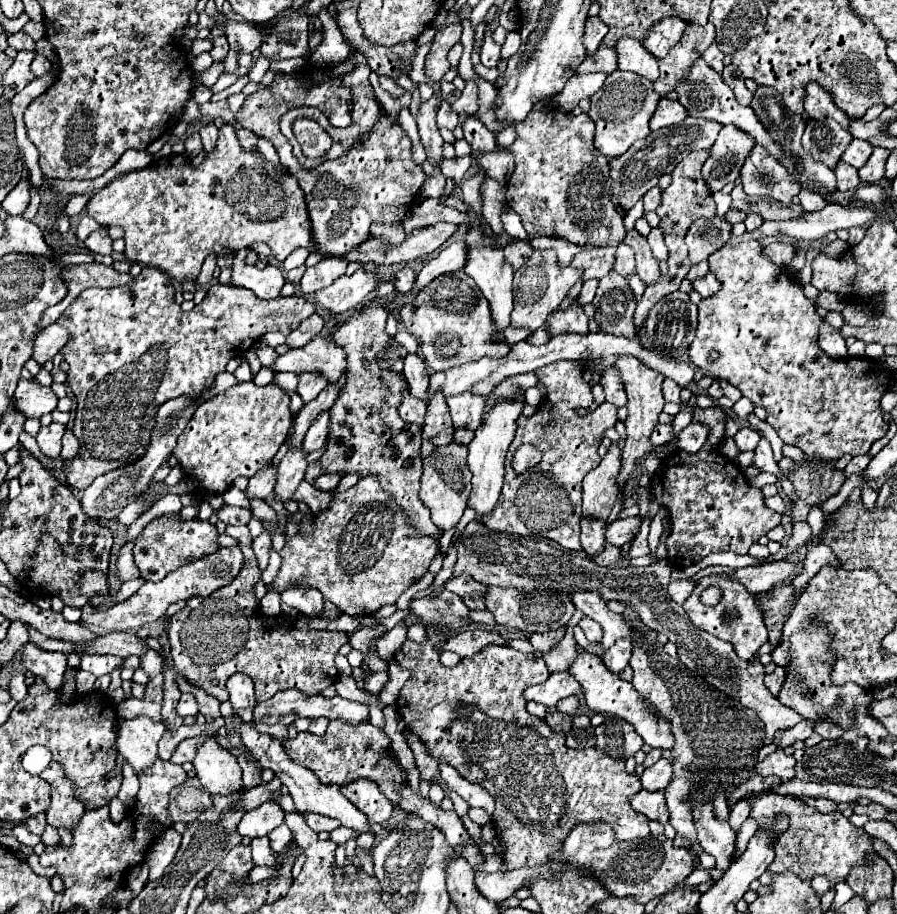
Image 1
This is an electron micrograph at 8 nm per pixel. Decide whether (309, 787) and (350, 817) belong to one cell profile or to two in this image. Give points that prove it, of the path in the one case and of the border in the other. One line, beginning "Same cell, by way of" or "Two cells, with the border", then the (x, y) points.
Same cell, by way of (330, 804)

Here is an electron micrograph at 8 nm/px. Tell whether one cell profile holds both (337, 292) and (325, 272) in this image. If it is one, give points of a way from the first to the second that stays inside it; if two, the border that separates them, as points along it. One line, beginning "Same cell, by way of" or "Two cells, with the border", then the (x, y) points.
Two cells, with the border (313, 297), (317, 290), (327, 288), (337, 278), (345, 275)

